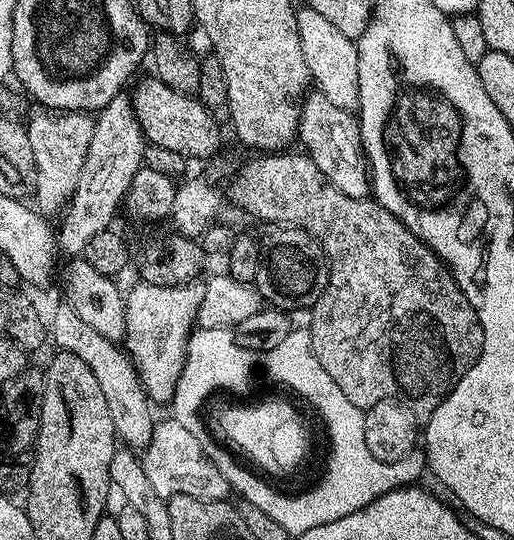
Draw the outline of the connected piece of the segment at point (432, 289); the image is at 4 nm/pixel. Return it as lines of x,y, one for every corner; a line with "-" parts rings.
279,151
269,155
255,156
258,157
255,161
248,162
231,179
231,203
236,208
243,209
248,216
262,221
261,223
285,223
302,229
305,233
310,234
326,252
326,259
330,262
330,278
326,284
326,290
320,295
318,302
309,310
310,325
308,324
308,332
310,334
311,351
316,355
320,367
324,367
324,371
328,371
328,375
332,375
332,379
336,379
336,387
340,387
340,391
344,391
344,395
348,395
350,402
363,411
372,408
377,401
396,400
401,401
403,405
407,405
414,412
415,417
419,419
430,417
432,411
436,411
439,403
449,395
452,387
456,387
456,383
473,367
478,356
482,354
482,328
472,303
468,303
464,291
460,291
456,279
446,268
446,262
440,260
420,238
412,235
412,231
408,231
408,227
404,227
404,223
400,223
400,219
396,219
396,215
392,215
384,206
373,199
364,197
352,199
348,195
344,195
326,178
320,171
320,167
316,167
316,163
312,163
312,159
307,157
305,152
294,152

